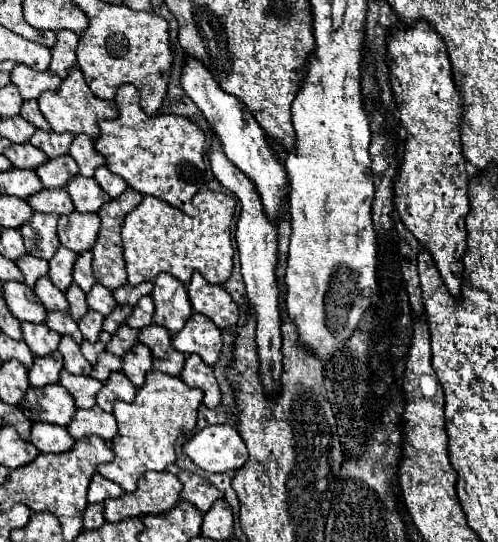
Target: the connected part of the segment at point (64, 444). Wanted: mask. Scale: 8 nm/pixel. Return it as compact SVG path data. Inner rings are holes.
M44 422L32 424L30 442L40 452L52 452L52 454L66 452L74 446L74 438L68 434L66 428L60 428L60 426L54 426L54 424L44 424Z

